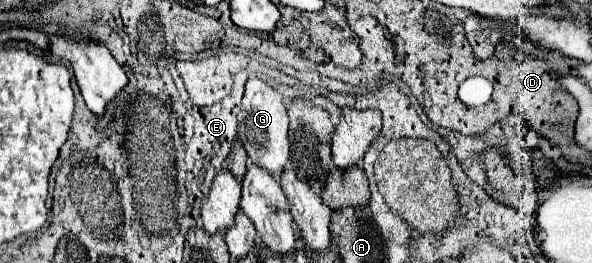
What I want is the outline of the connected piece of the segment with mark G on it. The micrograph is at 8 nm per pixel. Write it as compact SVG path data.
M251 77L245 83L243 105L239 111L239 139L247 151L249 163L257 163L257 167L265 167L273 177L279 177L289 163L289 137L287 137L287 109L283 105L283 97L269 87L259 77Z

